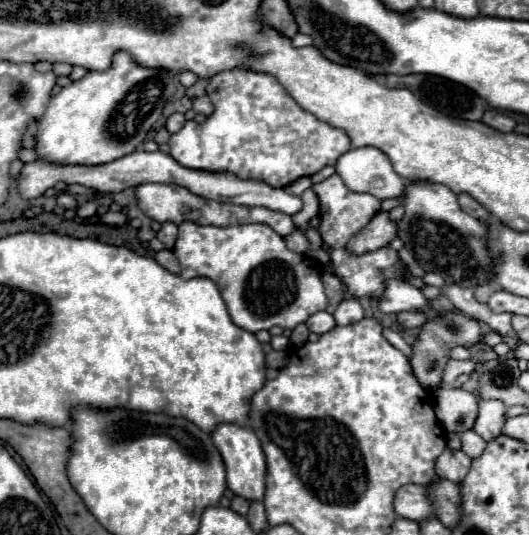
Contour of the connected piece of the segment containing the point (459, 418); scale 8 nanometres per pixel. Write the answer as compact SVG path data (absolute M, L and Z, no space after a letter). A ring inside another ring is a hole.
M438 388L434 392L434 412L440 426L450 434L460 434L474 426L478 414L478 400L472 392L462 388Z

